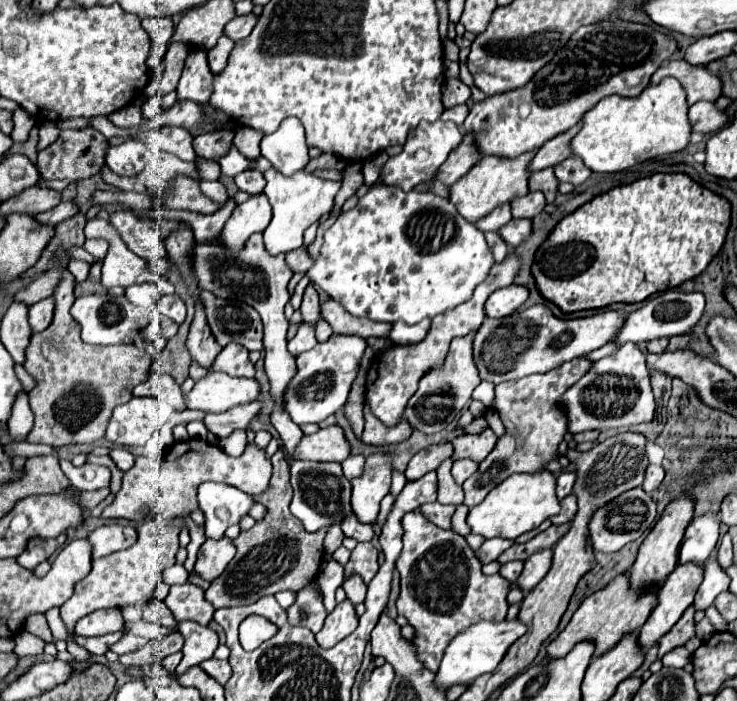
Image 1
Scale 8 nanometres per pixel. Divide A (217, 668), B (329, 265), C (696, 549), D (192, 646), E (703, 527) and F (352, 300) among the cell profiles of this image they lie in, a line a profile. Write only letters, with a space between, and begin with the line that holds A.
A
B F
C E
D

